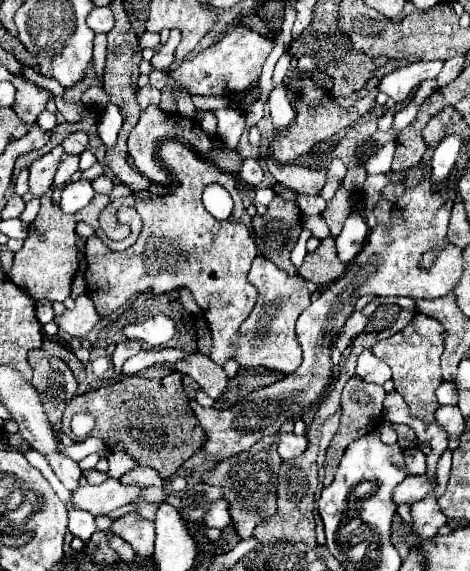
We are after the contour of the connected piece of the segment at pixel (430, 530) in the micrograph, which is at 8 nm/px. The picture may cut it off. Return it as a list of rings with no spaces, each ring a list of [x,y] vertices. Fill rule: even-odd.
[[[435,488],[419,502],[415,502],[411,506],[411,516],[413,516],[413,522],[415,522],[415,532],[419,534],[421,542],[427,540],[427,538],[433,538],[437,534],[437,530],[447,522],[447,518],[443,516],[443,512],[439,510],[437,506],[437,496],[435,496]]]

